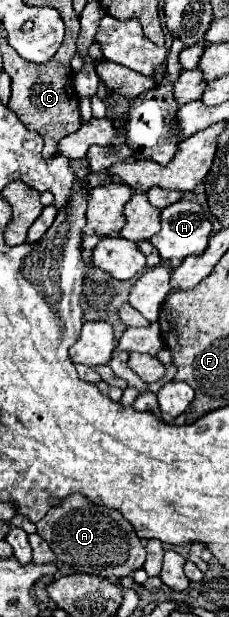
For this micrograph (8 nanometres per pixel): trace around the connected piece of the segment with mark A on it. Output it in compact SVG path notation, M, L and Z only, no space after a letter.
M71 495L63 501L63 505L51 509L37 523L37 535L51 545L61 563L67 563L77 573L121 579L141 569L145 563L145 547L131 523L119 517L117 511L93 505L81 495Z

